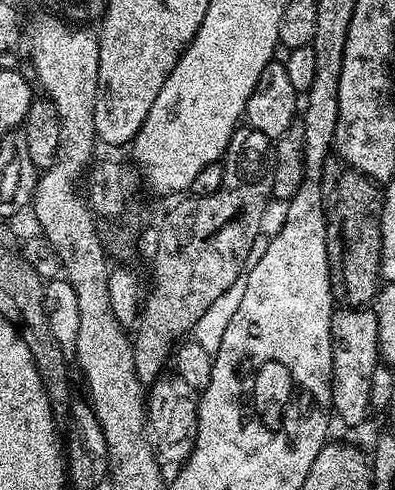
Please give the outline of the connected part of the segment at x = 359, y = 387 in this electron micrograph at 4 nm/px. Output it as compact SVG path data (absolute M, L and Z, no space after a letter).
M341 308L331 320L333 333L333 409L349 426L357 426L371 414L371 376L379 365L379 320L373 308Z

